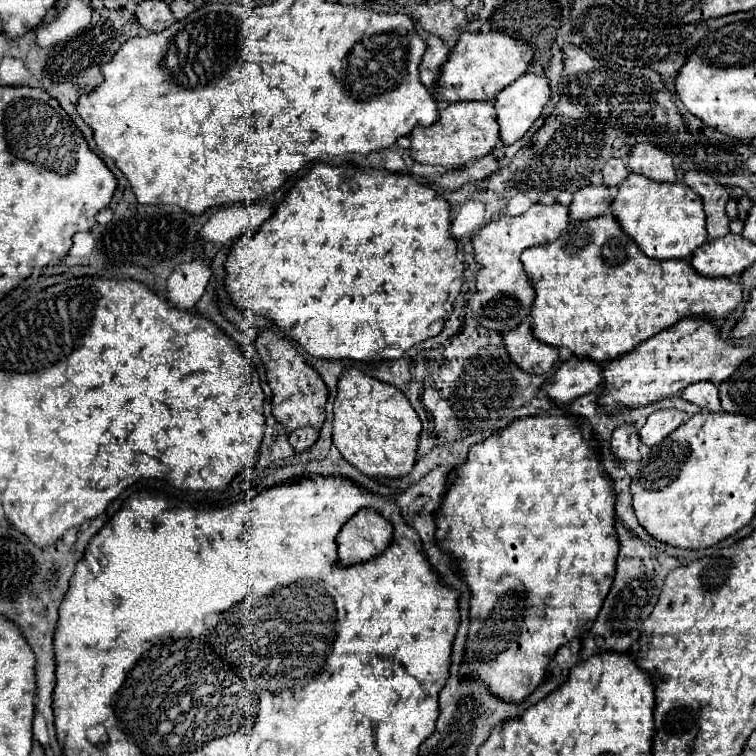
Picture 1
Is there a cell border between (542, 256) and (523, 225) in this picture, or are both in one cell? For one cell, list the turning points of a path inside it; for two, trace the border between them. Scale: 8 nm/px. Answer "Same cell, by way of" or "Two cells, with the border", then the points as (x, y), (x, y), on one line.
Two cells, with the border (530, 320), (529, 313), (532, 309), (535, 292), (530, 279), (526, 276), (520, 256), (528, 248), (553, 244), (568, 227), (569, 219)

